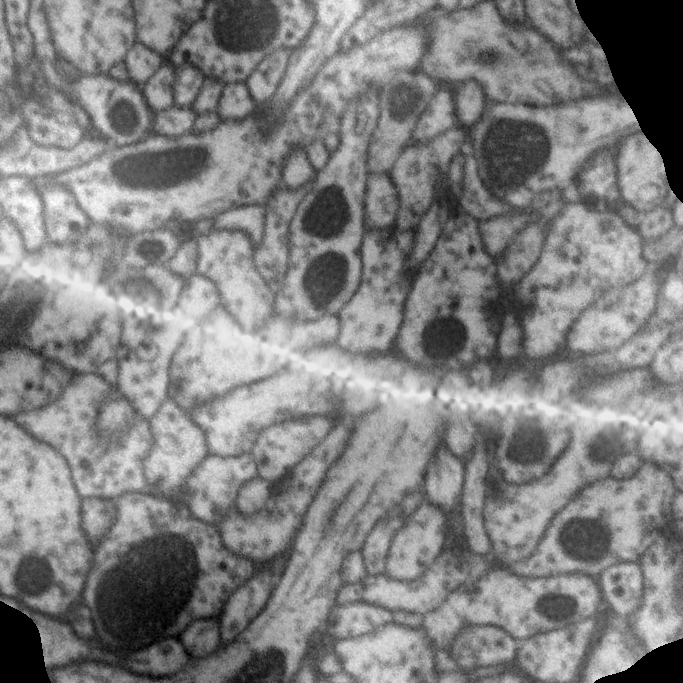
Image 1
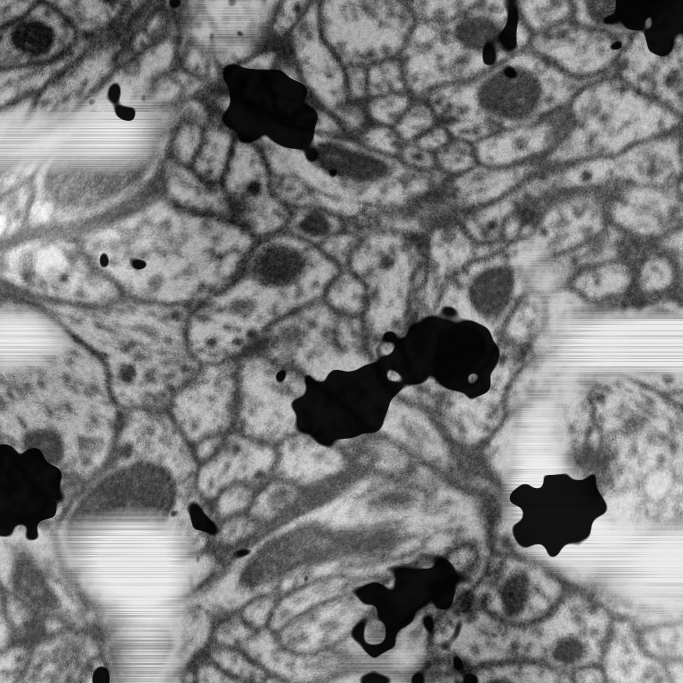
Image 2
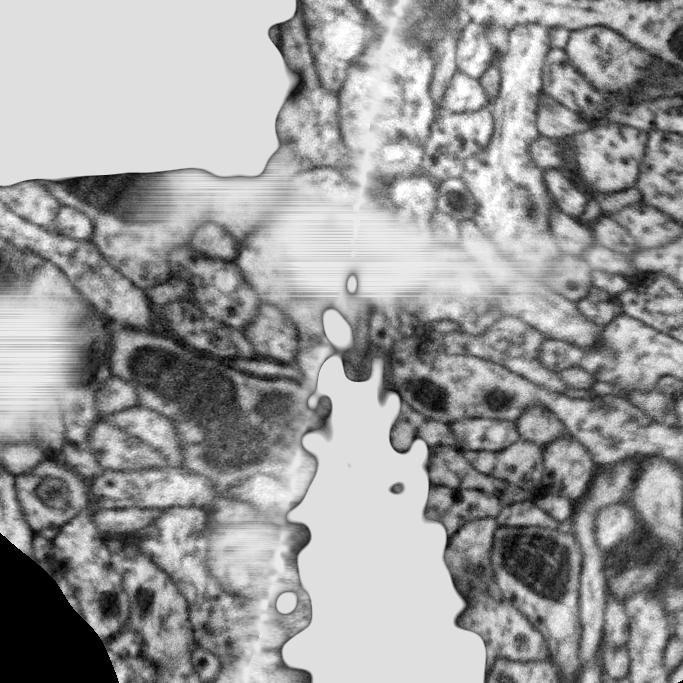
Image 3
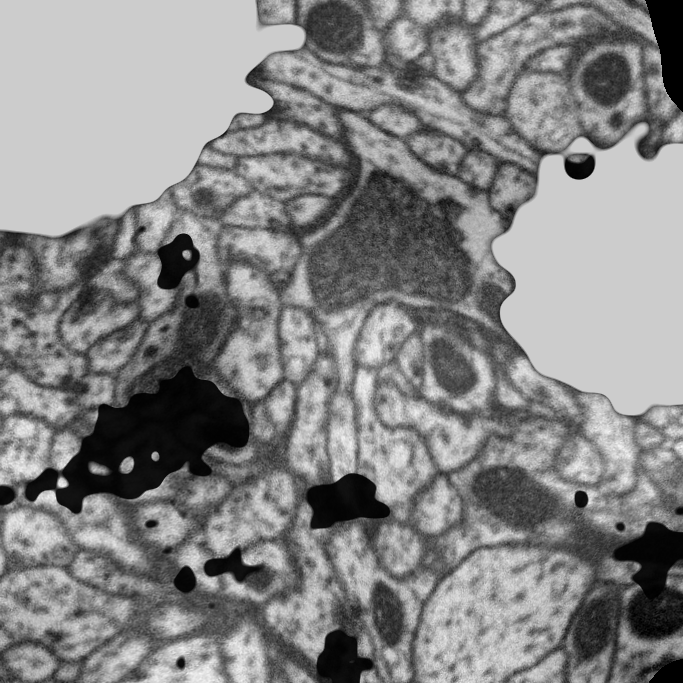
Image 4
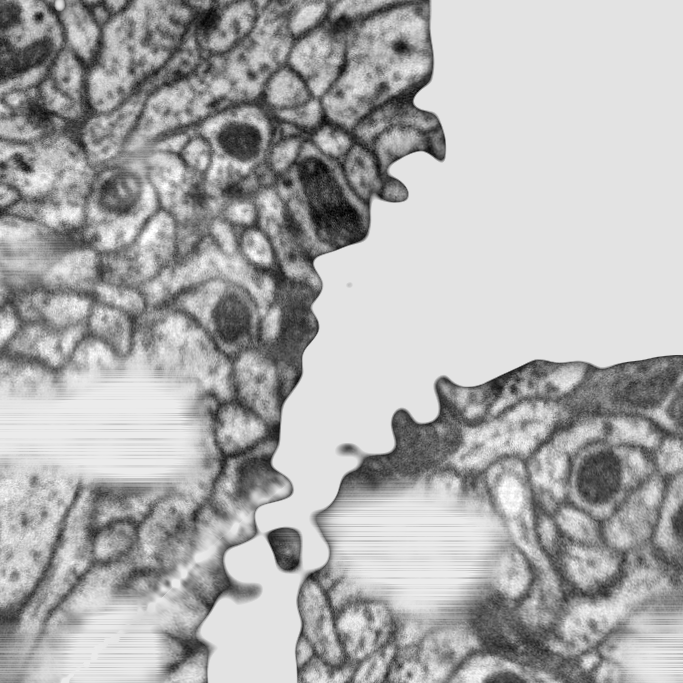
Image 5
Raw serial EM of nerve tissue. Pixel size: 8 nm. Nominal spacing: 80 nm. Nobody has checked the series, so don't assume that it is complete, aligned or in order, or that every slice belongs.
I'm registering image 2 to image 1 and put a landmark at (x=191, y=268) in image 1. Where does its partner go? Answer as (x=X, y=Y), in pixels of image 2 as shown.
(x=349, y=261)

